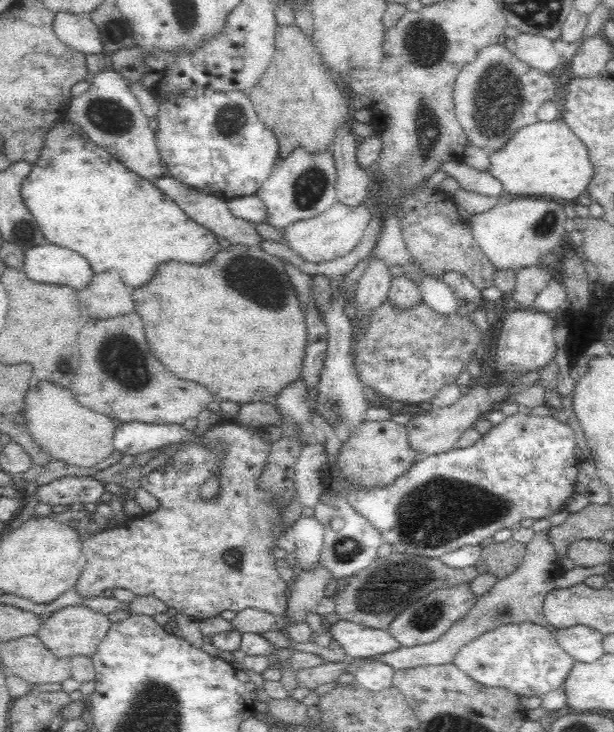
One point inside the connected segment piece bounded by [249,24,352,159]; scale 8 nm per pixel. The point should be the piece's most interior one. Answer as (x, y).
(296, 99)

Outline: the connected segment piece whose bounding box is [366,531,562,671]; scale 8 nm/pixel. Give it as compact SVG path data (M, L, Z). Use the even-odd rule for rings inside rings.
M536 532L525 545L525 555L520 566L506 578L498 579L488 592L481 594L475 605L459 621L454 622L438 640L423 645L400 647L392 652L387 652L387 654L368 658L366 663L382 661L395 671L425 665L451 664L454 663L456 652L462 646L466 646L468 642L472 642L474 638L478 638L484 632L496 630L502 624L534 622L545 627L547 618L543 611L543 600L553 588L556 588L554 579L562 574L559 556L555 546L547 539L547 532Z

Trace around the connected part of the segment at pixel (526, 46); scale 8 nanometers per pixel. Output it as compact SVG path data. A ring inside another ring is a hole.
M525 34L515 38L516 58L546 73L560 64L561 56L548 38L538 34Z

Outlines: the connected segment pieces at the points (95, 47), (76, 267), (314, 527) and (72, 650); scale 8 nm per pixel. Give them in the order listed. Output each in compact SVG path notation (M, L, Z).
M66 11L55 12L52 29L60 42L72 50L86 55L103 52L98 26L88 16Z
M50 243L29 248L22 269L32 282L71 286L77 291L86 287L95 273L80 254Z
M300 517L291 530L286 532L288 540L294 541L293 562L300 570L313 573L318 566L324 530L324 526L316 518Z
M84 605L66 606L42 620L35 635L56 658L71 658L75 655L91 658L97 652L102 638L108 634L110 624L107 615L98 613L90 607Z

